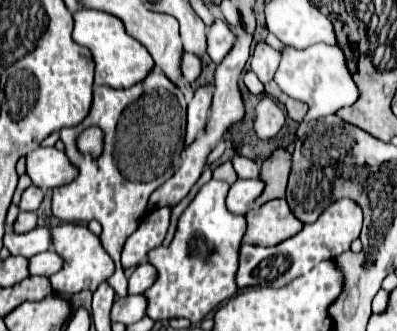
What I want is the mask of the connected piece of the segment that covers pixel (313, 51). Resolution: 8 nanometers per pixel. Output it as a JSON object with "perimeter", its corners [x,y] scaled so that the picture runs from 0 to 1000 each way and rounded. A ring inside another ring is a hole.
{"perimeter":[[[804,130],[804,136],[783,136],[773,148],[713,142],[708,148],[708,190],[703,190],[688,239],[708,263],[713,281],[778,317],[778,341],[768,347],[768,372],[804,360],[804,353],[839,347],[849,329],[889,317],[889,305],[904,293],[899,263],[884,239],[874,190],[869,190],[869,166],[849,136]]]}

